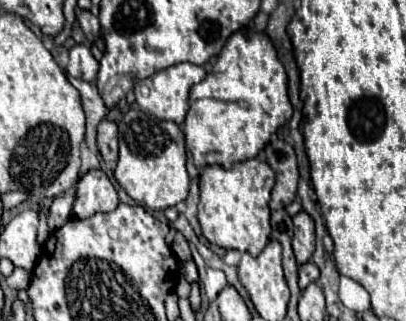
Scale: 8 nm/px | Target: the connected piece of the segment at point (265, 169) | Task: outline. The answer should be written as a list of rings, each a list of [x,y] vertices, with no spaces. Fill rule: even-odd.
[[[260,159],[236,163],[232,171],[222,167],[204,167],[200,173],[200,205],[198,219],[202,235],[218,247],[238,249],[254,257],[270,241],[270,191],[274,185],[274,171]]]

